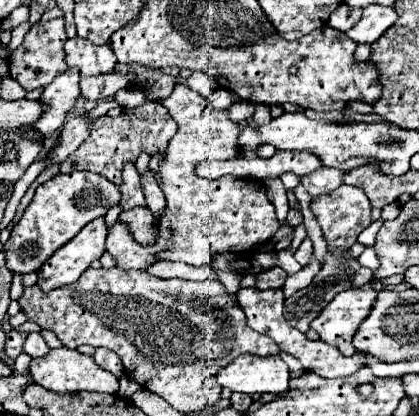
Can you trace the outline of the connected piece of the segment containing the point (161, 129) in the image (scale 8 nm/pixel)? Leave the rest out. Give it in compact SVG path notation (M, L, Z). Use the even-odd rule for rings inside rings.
M148 101L133 109L124 109L118 117L104 115L92 123L90 135L86 137L86 141L78 147L78 151L74 151L74 155L70 155L60 165L60 171L70 173L76 169L86 169L86 171L98 173L118 185L118 183L122 183L122 167L126 163L134 163L140 153L148 153L150 157L154 157L158 153L166 155L166 147L168 147L170 139L174 137L174 133L176 133L176 123L168 115L168 111L164 111L160 107L160 103Z

